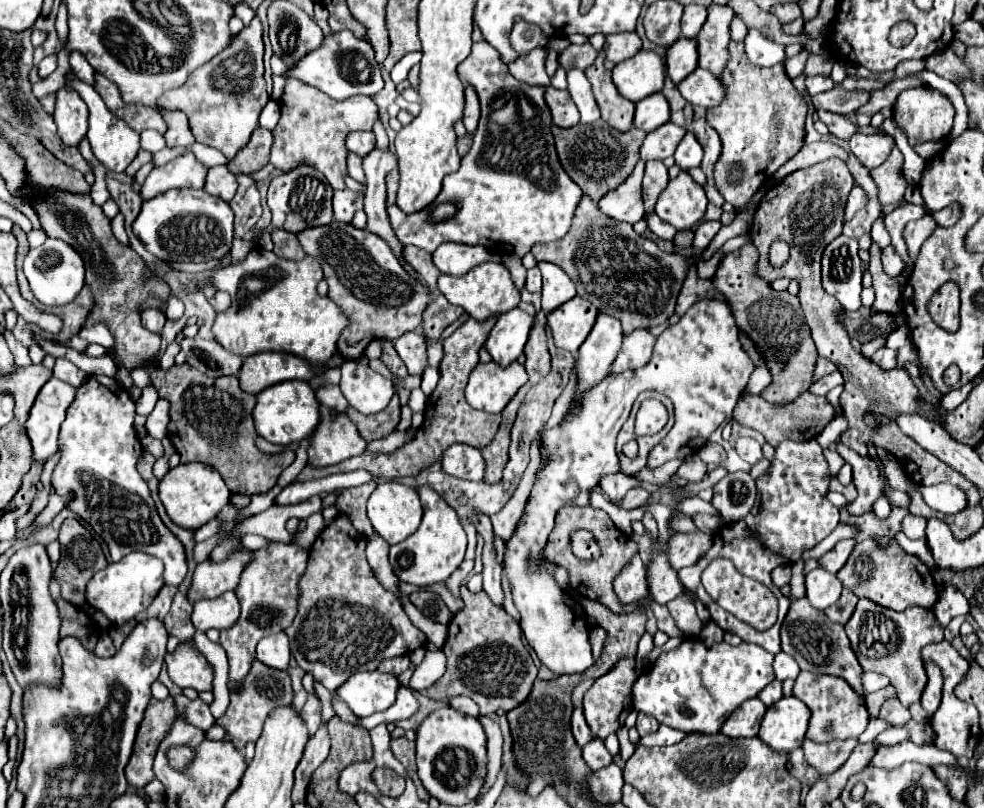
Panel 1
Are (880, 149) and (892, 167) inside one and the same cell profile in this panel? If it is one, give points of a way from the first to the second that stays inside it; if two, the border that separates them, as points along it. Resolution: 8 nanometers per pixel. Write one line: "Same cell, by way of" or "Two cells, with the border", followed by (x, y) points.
Two cells, with the border (872, 170), (879, 167), (881, 164), (885, 162), (885, 160), (888, 159), (890, 153), (892, 152), (892, 149), (895, 146)

